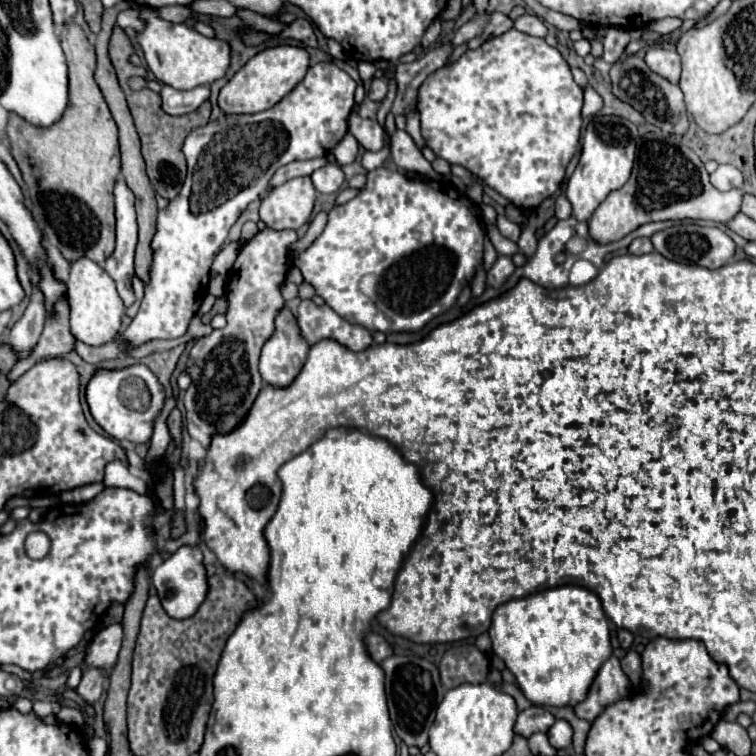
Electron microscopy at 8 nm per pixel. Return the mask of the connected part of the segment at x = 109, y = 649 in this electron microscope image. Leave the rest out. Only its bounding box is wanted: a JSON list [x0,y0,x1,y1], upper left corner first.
[84,625,122,671]

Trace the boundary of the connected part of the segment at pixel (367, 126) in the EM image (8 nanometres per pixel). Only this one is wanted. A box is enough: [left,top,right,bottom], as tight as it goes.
[350,111,384,151]

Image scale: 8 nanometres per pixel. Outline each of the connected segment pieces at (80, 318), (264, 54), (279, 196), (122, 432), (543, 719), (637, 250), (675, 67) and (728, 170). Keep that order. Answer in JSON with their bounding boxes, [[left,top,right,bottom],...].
[[68,257,124,347],[218,45,308,113],[260,177,316,229],[86,367,166,443],[514,705,554,737],[628,237,654,255],[644,49,680,83],[710,165,744,191]]

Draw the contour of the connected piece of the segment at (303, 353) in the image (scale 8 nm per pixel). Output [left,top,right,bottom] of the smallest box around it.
[260,307,310,387]

